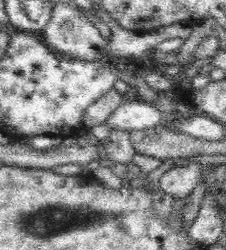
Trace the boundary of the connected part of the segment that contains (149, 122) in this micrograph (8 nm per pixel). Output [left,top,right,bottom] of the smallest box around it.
[104,95,162,131]

